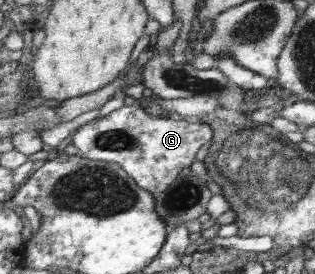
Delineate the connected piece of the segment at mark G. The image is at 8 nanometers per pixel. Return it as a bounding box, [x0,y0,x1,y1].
[70,101,214,194]

